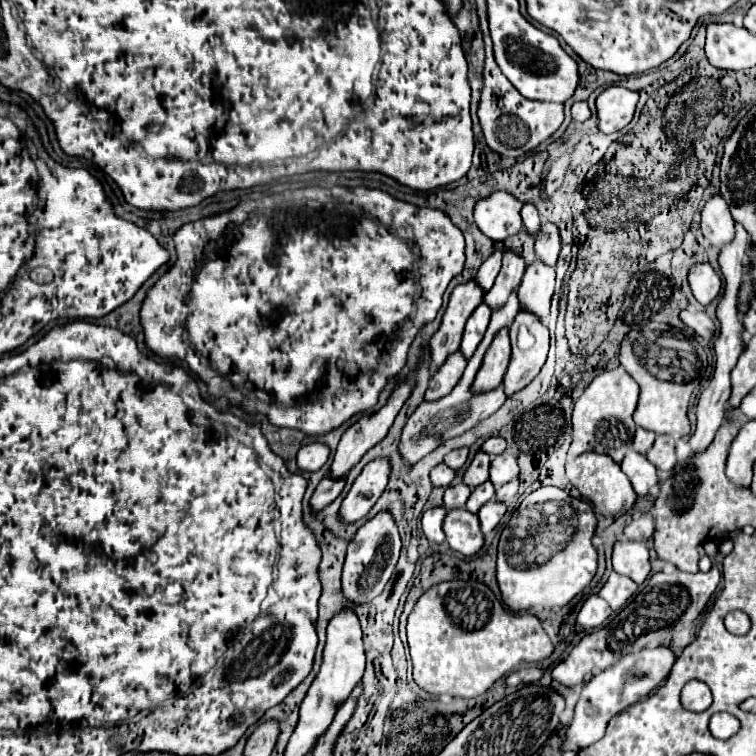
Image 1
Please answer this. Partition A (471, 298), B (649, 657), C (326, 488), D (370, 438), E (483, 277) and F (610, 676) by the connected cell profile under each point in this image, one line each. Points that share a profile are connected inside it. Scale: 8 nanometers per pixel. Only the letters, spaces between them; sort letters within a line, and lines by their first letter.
A
B F
C
D
E

